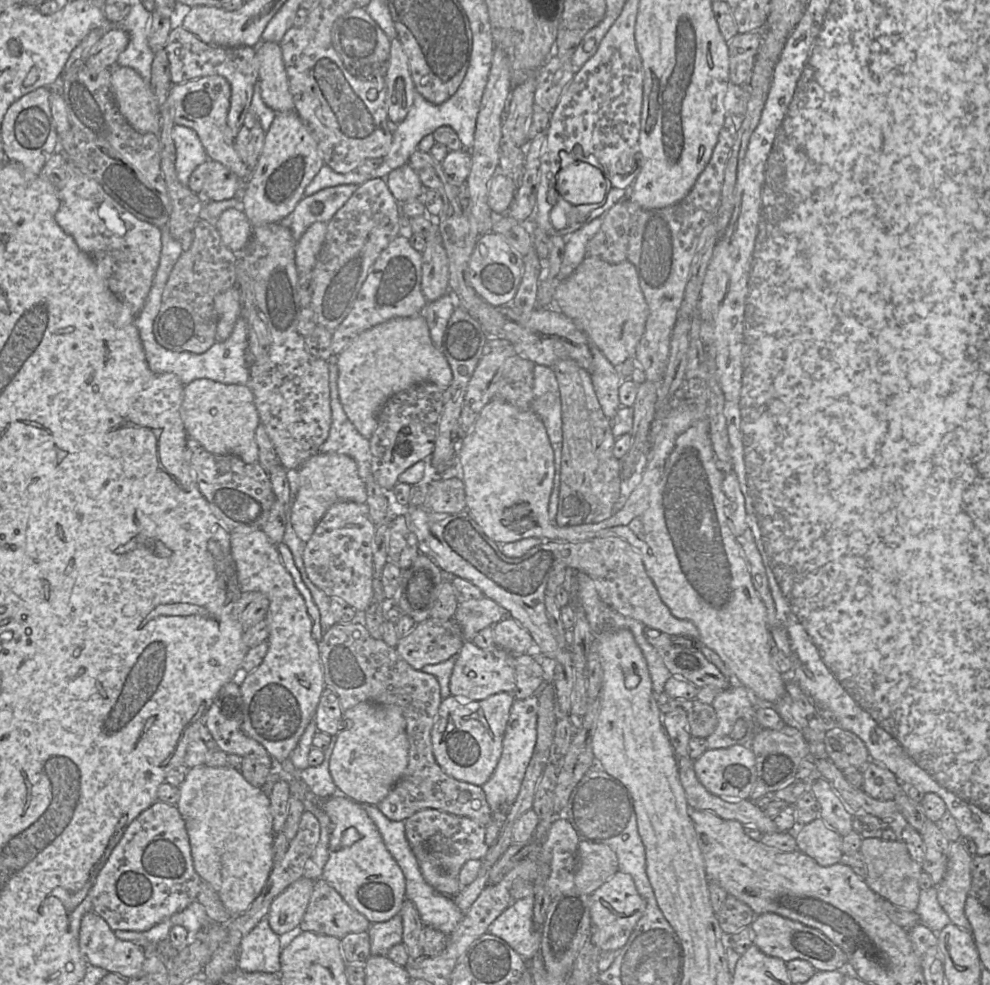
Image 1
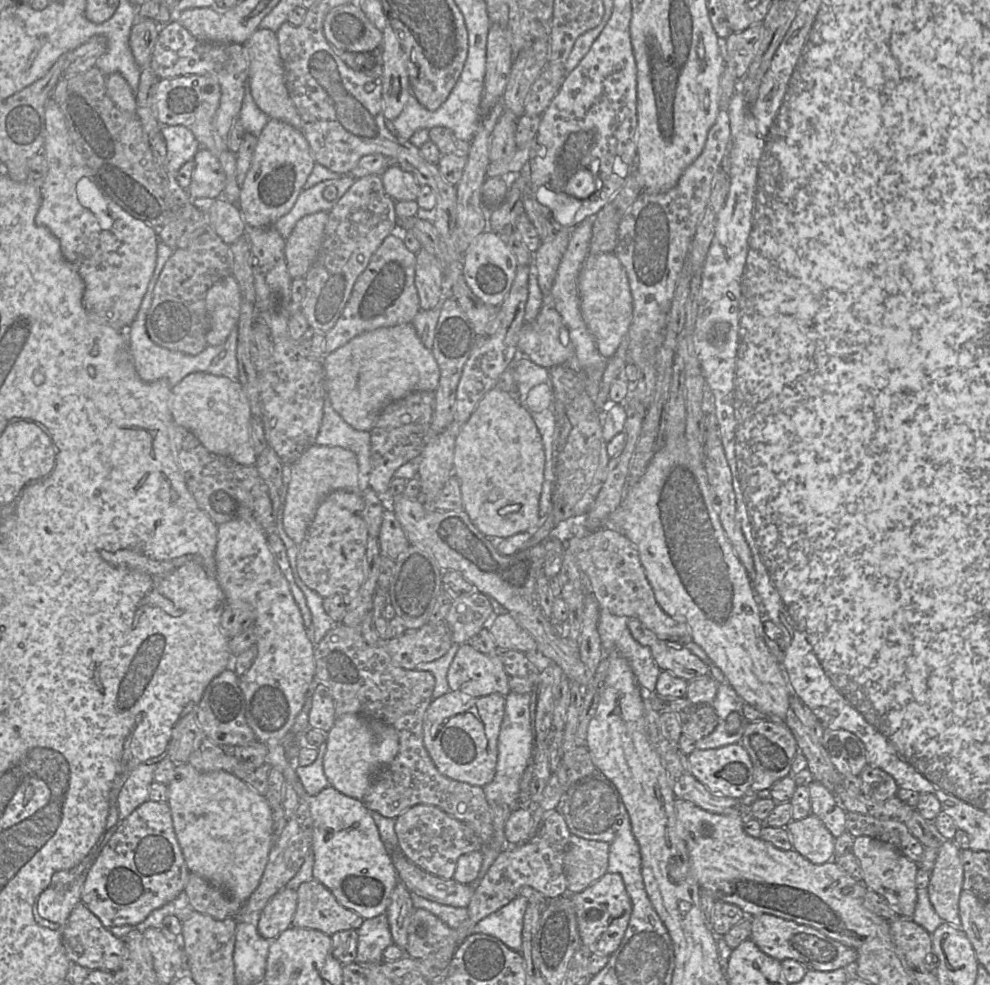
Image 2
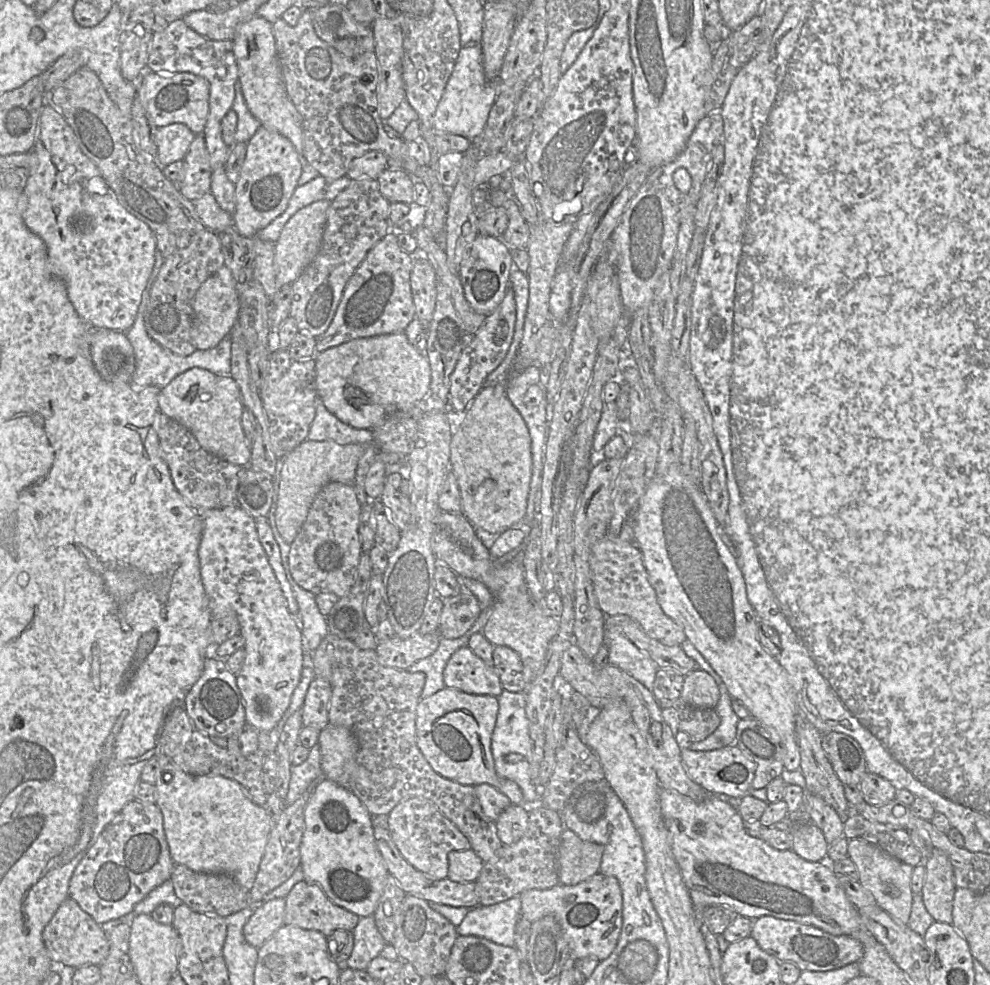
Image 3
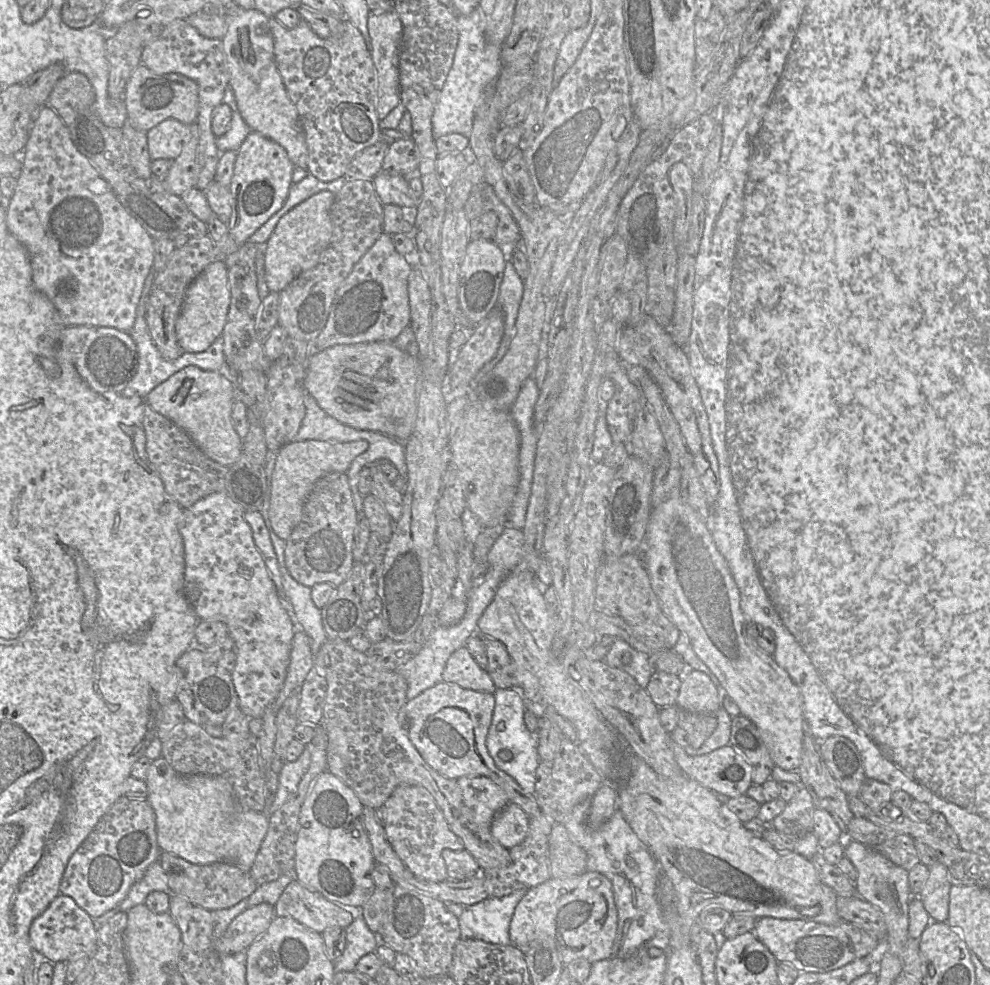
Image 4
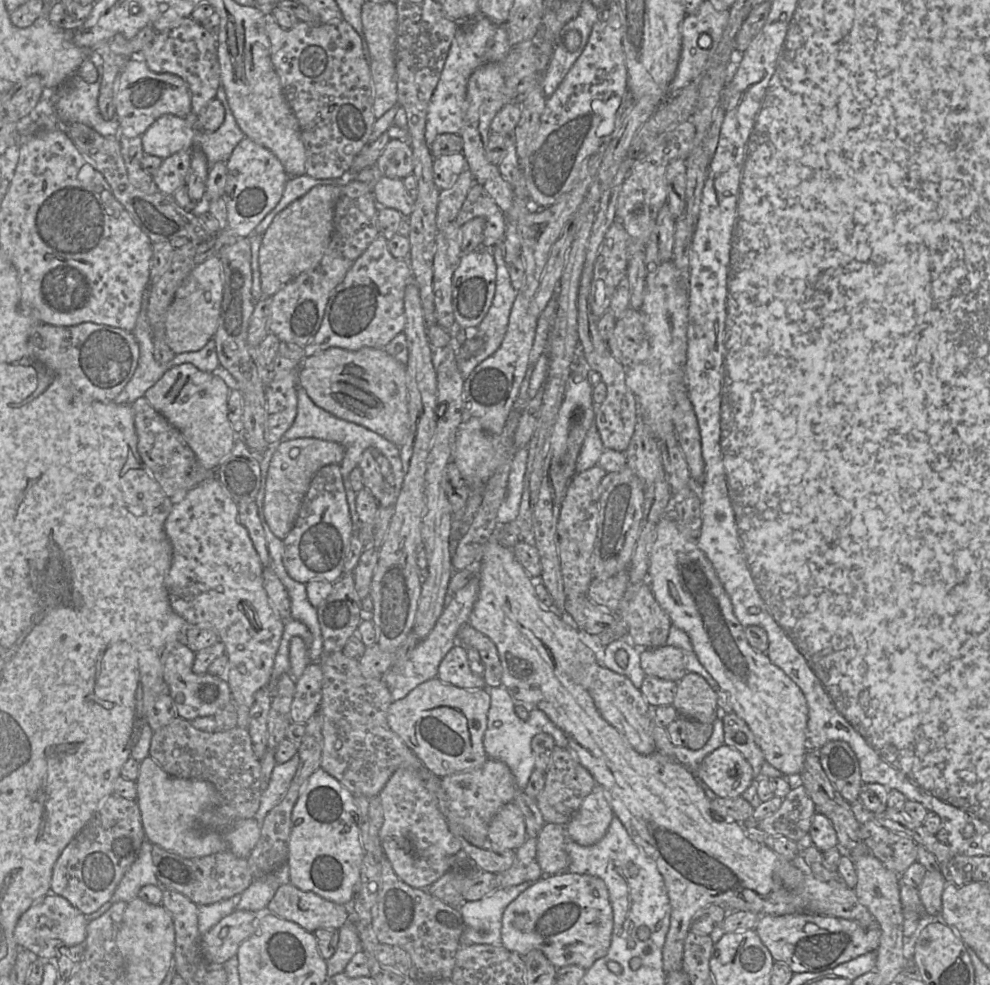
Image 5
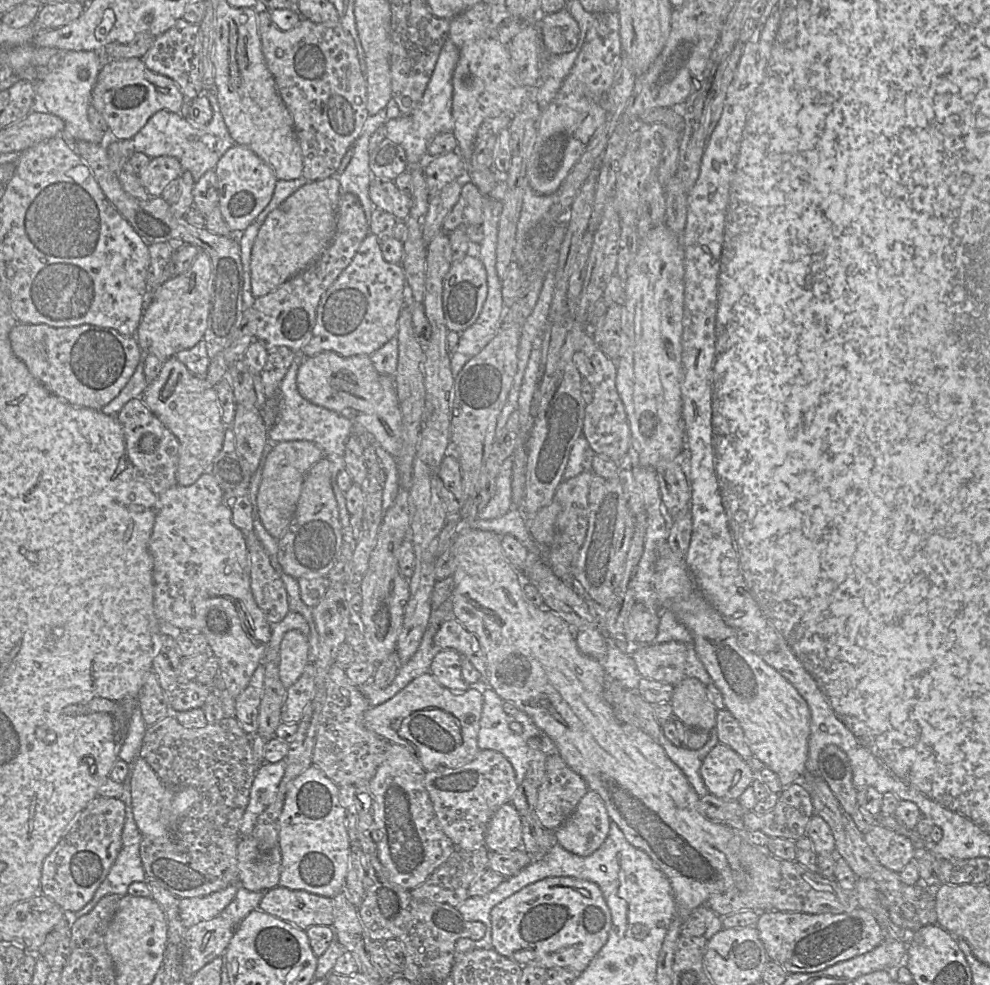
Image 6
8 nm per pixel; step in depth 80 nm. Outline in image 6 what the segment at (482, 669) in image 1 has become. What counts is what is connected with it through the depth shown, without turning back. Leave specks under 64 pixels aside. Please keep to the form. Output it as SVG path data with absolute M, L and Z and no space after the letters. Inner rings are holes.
M442 649L434 657L430 671L442 686L450 690L467 690L471 685L461 674L462 656L453 649Z

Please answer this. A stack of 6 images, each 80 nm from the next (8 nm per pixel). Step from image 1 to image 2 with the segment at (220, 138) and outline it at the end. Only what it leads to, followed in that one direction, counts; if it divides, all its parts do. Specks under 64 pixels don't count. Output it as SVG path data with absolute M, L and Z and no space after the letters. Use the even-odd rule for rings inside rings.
M187 75L159 79L155 95L157 119L162 127L185 126L194 134L201 147L209 150L219 160L226 176L225 188L220 197L234 205L240 198L241 186L237 184L236 179L235 154L228 149L215 128L220 97L220 85L212 76Z

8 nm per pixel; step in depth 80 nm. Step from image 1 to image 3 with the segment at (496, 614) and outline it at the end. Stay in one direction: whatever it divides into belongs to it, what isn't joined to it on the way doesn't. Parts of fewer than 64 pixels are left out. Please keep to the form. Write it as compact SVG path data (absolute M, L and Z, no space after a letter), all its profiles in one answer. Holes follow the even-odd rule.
M469 591L444 598L439 620L439 633L448 639L459 638L474 625L484 608Z

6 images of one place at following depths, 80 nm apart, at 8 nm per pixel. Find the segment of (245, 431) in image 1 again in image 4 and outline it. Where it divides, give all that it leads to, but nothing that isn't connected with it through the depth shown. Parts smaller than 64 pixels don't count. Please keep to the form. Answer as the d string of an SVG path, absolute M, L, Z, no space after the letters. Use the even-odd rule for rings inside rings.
M188 366L159 384L145 397L145 400L154 411L183 429L208 458L228 467L235 463L243 453L243 440L235 431L231 418L232 406L237 396L234 384L221 373L205 371L197 366Z

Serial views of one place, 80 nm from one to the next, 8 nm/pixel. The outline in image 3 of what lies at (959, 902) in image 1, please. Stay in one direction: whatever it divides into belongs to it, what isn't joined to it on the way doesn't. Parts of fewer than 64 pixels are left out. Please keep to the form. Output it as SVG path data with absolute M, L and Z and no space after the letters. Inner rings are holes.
M939 849L924 860L926 878L922 889L924 905L934 921L952 924L956 885L952 864Z

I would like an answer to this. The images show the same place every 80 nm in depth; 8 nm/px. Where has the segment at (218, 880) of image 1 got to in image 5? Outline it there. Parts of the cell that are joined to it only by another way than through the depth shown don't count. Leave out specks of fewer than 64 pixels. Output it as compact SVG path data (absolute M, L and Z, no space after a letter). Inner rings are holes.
M148 756L139 762L135 783L135 800L146 840L171 853L191 859L231 851L237 857L247 859L260 838L261 824L254 817L239 820L226 831L205 829L197 825L197 820L204 811L220 803L217 790L208 781L170 776Z

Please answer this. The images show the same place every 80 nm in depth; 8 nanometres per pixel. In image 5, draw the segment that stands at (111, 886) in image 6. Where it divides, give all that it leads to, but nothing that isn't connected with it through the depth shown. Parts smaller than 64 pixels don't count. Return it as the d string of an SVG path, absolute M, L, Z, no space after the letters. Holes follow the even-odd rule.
M146 839L143 841L137 859L125 872L109 902L112 904L120 901L128 903L137 897L143 886L159 885L152 862L152 845Z

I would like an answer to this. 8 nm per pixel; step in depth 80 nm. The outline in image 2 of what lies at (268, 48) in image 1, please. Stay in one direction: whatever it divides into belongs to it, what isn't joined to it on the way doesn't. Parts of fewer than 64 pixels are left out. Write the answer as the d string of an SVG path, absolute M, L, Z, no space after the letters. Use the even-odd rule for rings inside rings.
M258 28L243 44L248 56L248 84L257 106L270 118L283 121L301 130L303 123L285 85L284 69L279 54L276 34L270 29Z

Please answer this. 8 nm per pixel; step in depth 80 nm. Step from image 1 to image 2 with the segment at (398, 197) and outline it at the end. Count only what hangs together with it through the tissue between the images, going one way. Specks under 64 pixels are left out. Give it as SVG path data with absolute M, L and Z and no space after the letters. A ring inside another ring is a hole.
M391 164L382 174L381 179L385 192L395 201L416 201L420 184L414 175Z

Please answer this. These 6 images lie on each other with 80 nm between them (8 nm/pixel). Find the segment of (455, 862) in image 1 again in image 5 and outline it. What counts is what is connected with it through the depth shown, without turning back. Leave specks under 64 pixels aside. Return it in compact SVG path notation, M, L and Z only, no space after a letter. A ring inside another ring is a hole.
M400 768L395 771L378 798L384 816L378 836L386 858L406 884L428 888L452 868L455 855L462 849L461 842L450 831L431 793L414 770Z

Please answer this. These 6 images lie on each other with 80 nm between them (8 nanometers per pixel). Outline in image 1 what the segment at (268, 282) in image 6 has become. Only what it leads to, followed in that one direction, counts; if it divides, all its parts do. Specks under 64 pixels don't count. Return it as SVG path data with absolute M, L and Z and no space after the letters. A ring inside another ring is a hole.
M312 223L295 245L295 264L299 274L312 272L326 234L327 223Z

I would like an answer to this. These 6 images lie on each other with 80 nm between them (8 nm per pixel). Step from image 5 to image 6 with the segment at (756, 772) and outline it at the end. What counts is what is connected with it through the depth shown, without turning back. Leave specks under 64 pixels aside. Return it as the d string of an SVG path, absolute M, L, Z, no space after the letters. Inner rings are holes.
M727 709L717 710L715 728L721 744L733 749L745 762L753 757L740 724Z

